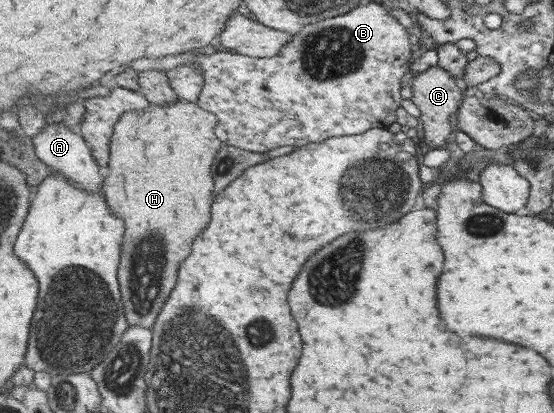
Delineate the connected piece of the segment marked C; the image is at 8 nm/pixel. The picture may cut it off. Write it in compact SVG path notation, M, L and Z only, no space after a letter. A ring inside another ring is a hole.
M435 65L435 67L427 69L425 73L414 77L411 85L414 90L412 101L420 110L420 121L425 129L423 143L431 147L431 150L443 148L447 143L447 137L451 137L451 133L453 133L453 117L458 115L459 107L465 99L463 91L459 89L453 75L439 65Z

